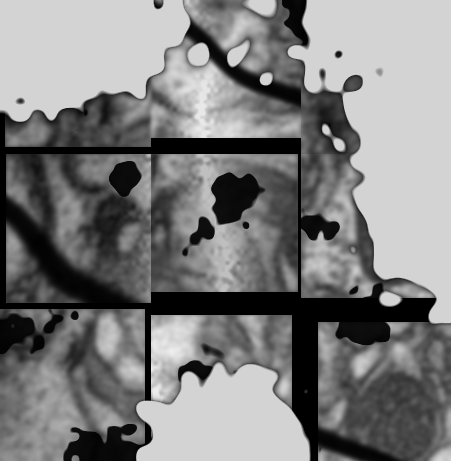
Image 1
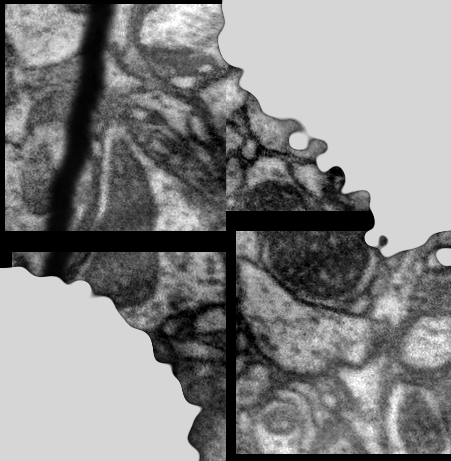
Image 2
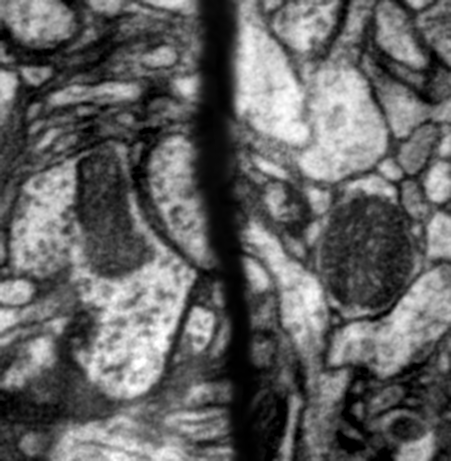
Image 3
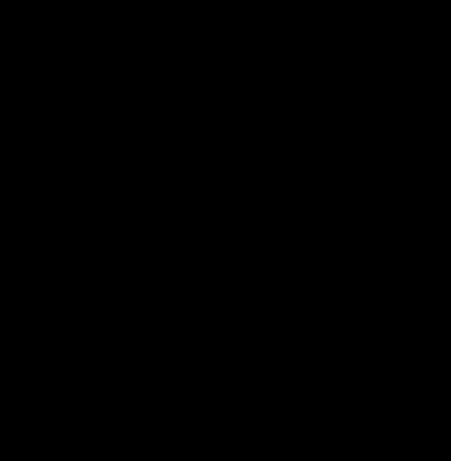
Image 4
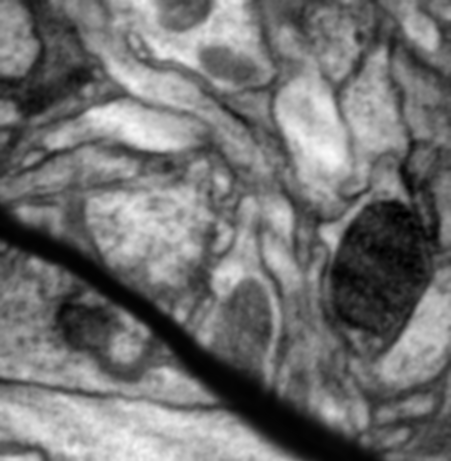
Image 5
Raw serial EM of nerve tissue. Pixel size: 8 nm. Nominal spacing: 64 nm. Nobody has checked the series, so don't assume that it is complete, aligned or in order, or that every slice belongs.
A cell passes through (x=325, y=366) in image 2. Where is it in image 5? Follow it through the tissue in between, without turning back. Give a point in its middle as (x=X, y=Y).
(x=447, y=313)

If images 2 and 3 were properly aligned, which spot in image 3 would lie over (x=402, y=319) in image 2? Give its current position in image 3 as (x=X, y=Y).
(x=289, y=327)

